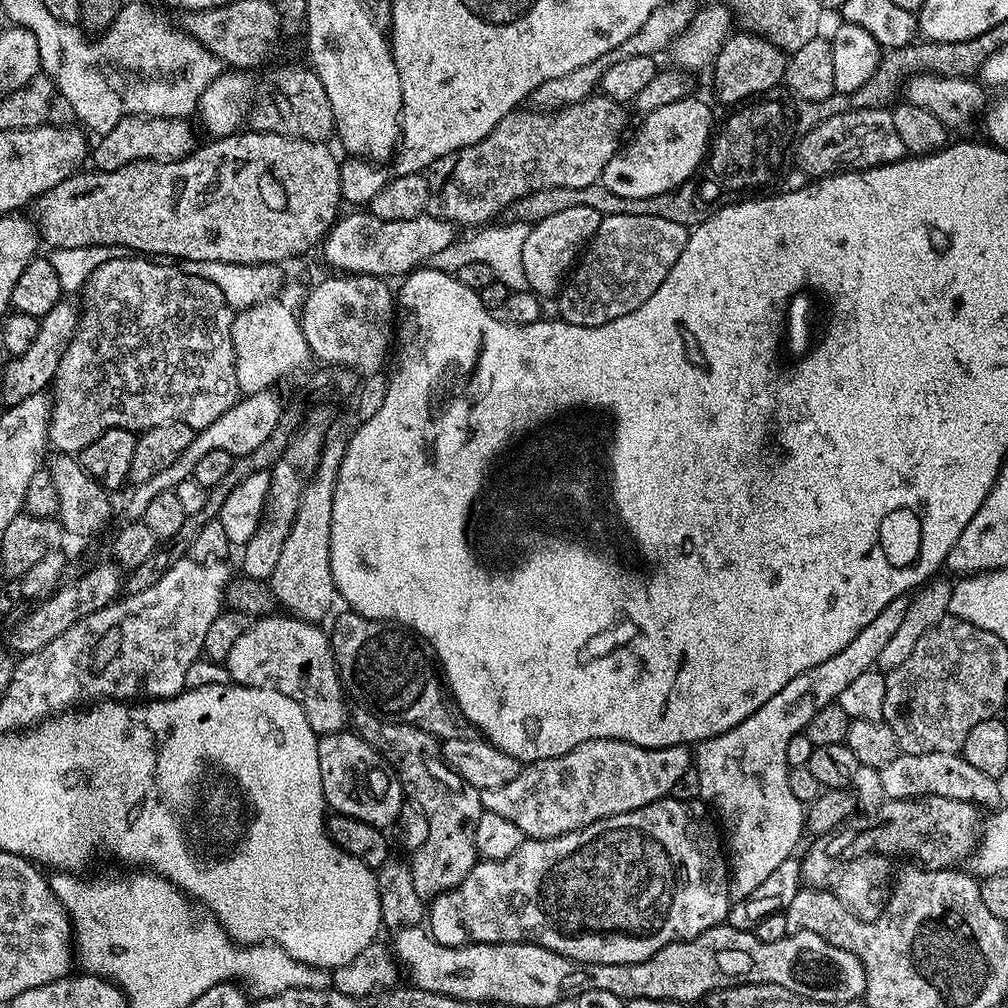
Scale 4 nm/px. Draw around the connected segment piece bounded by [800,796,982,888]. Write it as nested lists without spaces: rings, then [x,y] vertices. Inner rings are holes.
[[[915,796],[913,800],[889,800],[865,816],[853,815],[832,832],[817,835],[800,860],[800,878],[807,887],[824,888],[850,860],[863,858],[874,849],[885,858],[909,856],[925,868],[955,869],[976,851],[982,831],[982,812],[970,802],[941,796]],[[876,828],[876,836],[872,831]]]

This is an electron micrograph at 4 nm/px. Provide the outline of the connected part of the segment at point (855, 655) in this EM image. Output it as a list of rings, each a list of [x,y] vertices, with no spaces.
[[[904,598],[890,602],[834,658],[826,658],[826,662],[786,682],[766,706],[758,706],[738,726],[695,745],[694,767],[700,783],[700,800],[711,806],[721,821],[728,820],[726,859],[730,865],[728,899],[732,904],[750,898],[780,863],[793,859],[792,851],[799,846],[800,835],[805,835],[805,805],[790,794],[788,785],[786,746],[790,746],[790,738],[801,735],[818,710],[837,703],[842,690],[854,678],[877,667],[879,654],[897,633],[908,603]]]

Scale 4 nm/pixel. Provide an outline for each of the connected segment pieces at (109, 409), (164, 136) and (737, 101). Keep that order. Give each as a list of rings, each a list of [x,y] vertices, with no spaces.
[[[126,254],[122,258],[114,258],[110,262],[102,262],[94,274],[85,282],[82,289],[84,308],[79,309],[80,321],[72,335],[70,346],[66,346],[66,354],[62,354],[62,362],[58,362],[56,377],[50,385],[52,398],[52,417],[48,427],[48,443],[60,454],[79,454],[94,438],[98,438],[111,428],[125,428],[134,433],[145,432],[148,428],[182,422],[193,430],[210,426],[222,414],[234,407],[241,395],[236,385],[236,359],[234,358],[234,342],[232,341],[232,317],[234,309],[222,298],[222,290],[201,276],[187,276],[175,263],[157,262],[152,258],[141,258],[136,254]]]
[[[127,116],[114,126],[114,130],[103,133],[95,141],[90,152],[90,164],[97,172],[118,170],[139,160],[178,160],[189,155],[197,145],[196,132],[191,119],[170,116]]]
[[[751,30],[737,31],[728,39],[716,55],[716,63],[710,75],[716,79],[716,96],[728,106],[740,106],[781,87],[784,72],[788,69],[788,56],[778,46],[774,46],[765,36],[757,36]]]

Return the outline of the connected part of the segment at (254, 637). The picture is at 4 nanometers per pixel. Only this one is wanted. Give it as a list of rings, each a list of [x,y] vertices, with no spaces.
[[[273,614],[263,618],[256,618],[249,623],[247,630],[242,634],[242,638],[238,638],[238,642],[234,642],[234,647],[230,649],[230,654],[228,655],[226,661],[226,669],[228,671],[228,679],[233,685],[239,686],[241,688],[269,688],[275,692],[281,692],[286,694],[292,699],[293,705],[299,706],[302,711],[306,714],[306,722],[310,724],[313,731],[315,731],[320,736],[329,736],[332,732],[341,731],[346,724],[346,716],[344,720],[344,695],[345,691],[342,689],[340,682],[340,677],[336,671],[336,661],[332,659],[332,645],[330,643],[329,637],[317,626],[315,623],[298,620],[294,616],[289,616],[287,614]]]

